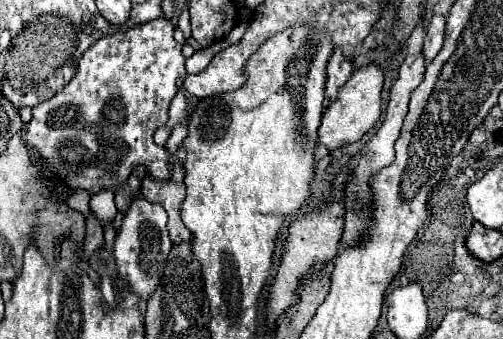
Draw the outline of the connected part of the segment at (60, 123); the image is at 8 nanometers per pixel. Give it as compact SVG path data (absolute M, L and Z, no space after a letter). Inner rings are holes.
M159 17L127 31L101 37L83 53L77 75L55 97L33 107L33 119L27 125L23 141L29 149L39 153L43 177L53 181L57 191L75 193L85 189L91 195L101 189L115 191L115 187L129 179L133 167L145 167L151 179L169 179L169 153L153 141L153 135L167 123L169 103L177 93L177 79L187 75L185 57L181 45L173 39L173 33L175 25L169 19Z

